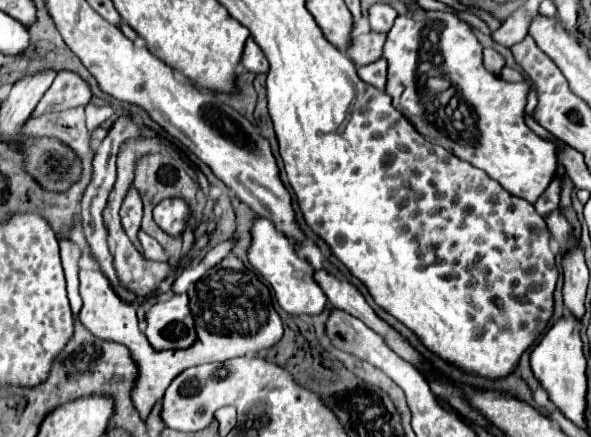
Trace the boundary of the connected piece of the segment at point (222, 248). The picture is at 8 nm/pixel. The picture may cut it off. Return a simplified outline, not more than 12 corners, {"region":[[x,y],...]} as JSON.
{"region":[[232,241],[216,245],[202,263],[212,267],[230,253]]}

